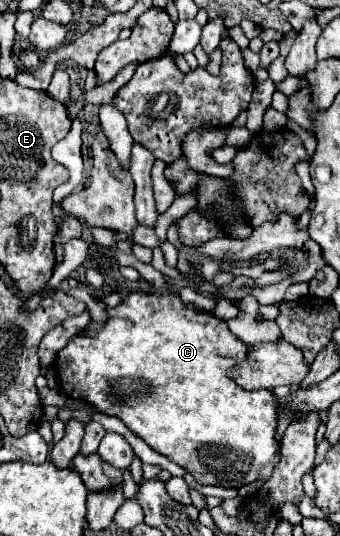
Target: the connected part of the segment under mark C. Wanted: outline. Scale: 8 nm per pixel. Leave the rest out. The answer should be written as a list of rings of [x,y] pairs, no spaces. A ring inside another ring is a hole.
[[[138,290],[138,292],[128,294],[116,308],[108,308],[108,320],[104,324],[90,322],[82,332],[78,332],[78,336],[74,336],[74,340],[70,340],[58,352],[54,366],[58,370],[61,388],[66,392],[66,395],[70,394],[72,398],[82,398],[88,404],[96,406],[98,412],[120,418],[152,450],[156,450],[158,454],[170,458],[174,464],[182,466],[186,472],[190,472],[200,486],[210,484],[210,486],[224,486],[224,488],[240,488],[240,486],[250,484],[254,480],[268,480],[270,474],[272,474],[274,464],[278,462],[278,442],[274,438],[274,430],[276,430],[276,424],[278,424],[278,408],[276,408],[276,400],[274,400],[272,392],[262,392],[262,390],[246,392],[246,390],[238,388],[238,384],[234,384],[234,380],[230,380],[226,376],[226,368],[238,364],[238,360],[242,360],[242,356],[246,356],[246,344],[240,342],[228,330],[228,326],[222,320],[212,318],[206,312],[186,308],[180,302],[178,294],[160,294],[160,292],[142,292],[142,290]]]

